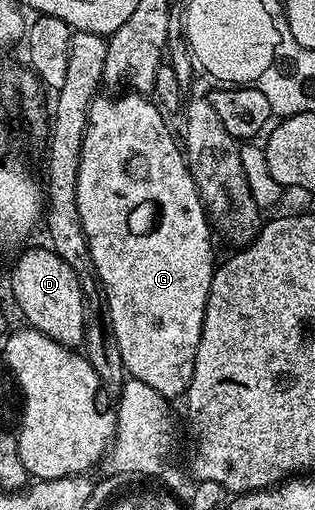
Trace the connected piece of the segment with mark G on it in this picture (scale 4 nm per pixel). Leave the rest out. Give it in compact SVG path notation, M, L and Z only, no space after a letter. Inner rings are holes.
M128 93L129 95L104 95L98 94L93 104L89 106L89 116L85 126L85 136L81 146L79 157L79 181L77 182L77 208L79 209L79 221L83 221L83 233L89 239L91 249L91 261L95 265L97 275L101 279L101 289L105 296L105 302L109 304L109 324L113 327L113 335L119 345L119 353L123 357L123 365L126 372L132 378L151 385L166 399L173 401L175 397L184 396L185 390L195 369L195 353L199 345L199 337L203 329L203 317L207 305L207 293L211 289L211 281L215 270L215 258L213 259L213 243L209 240L211 232L211 220L205 210L205 204L201 202L201 195L197 191L195 181L189 172L189 166L185 164L185 153L182 144L169 132L165 124L166 116L152 98L141 93Z

